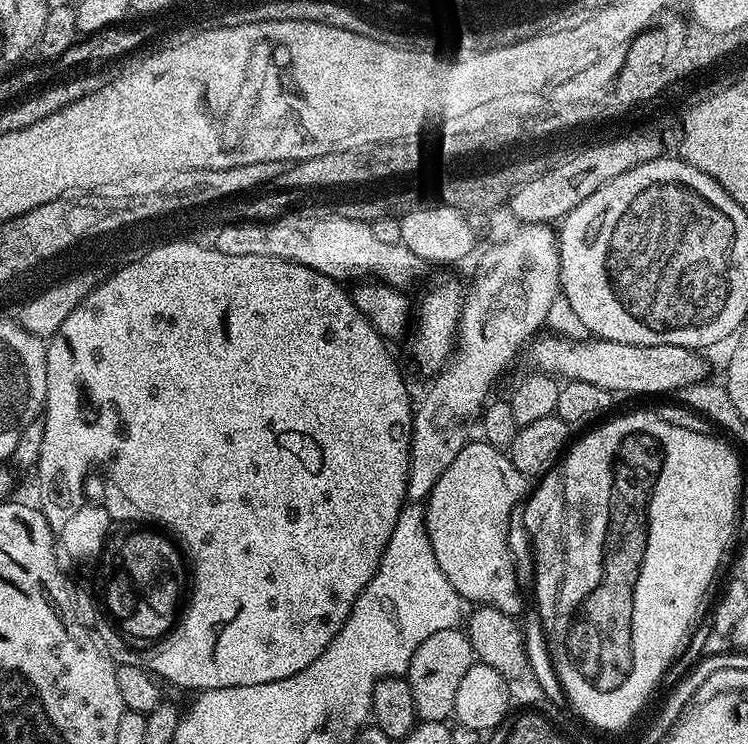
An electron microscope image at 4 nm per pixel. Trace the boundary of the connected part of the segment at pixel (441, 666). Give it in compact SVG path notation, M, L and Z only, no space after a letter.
M459 627L430 634L430 638L426 638L426 642L422 642L418 650L414 650L406 679L414 694L416 715L420 720L447 721L453 715L458 685L462 683L462 678L466 678L466 670L470 670L473 663L472 647L467 635Z

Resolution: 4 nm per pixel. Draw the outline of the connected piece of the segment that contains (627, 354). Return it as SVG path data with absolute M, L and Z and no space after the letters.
M557 334L537 335L531 341L532 360L541 373L548 373L551 377L561 381L581 380L590 382L593 386L602 386L602 390L619 394L619 392L633 392L636 396L644 396L647 392L670 392L676 394L680 388L690 386L705 379L704 360L699 351L682 346L638 346L626 342L610 342L599 338L585 340L571 340L567 336Z

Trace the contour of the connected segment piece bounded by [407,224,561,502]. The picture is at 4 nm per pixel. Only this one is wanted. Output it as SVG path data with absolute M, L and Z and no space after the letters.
M520 224L516 228L508 238L500 244L492 245L481 256L472 282L470 286L467 285L461 301L457 345L447 363L435 375L435 381L413 413L411 456L407 474L409 501L425 501L446 472L446 467L454 462L459 450L469 443L470 430L473 424L475 427L483 412L490 388L522 346L525 347L541 331L552 304L561 295L561 258L555 229L546 224Z

